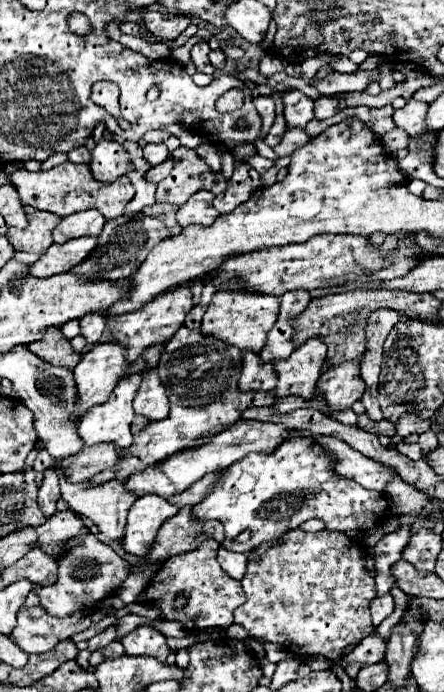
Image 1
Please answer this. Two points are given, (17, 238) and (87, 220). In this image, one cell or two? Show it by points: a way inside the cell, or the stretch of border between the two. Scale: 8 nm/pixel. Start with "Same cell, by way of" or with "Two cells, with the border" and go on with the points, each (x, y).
Two cells, with the border (54, 242), (52, 238), (52, 232), (53, 229), (62, 221), (62, 218)

